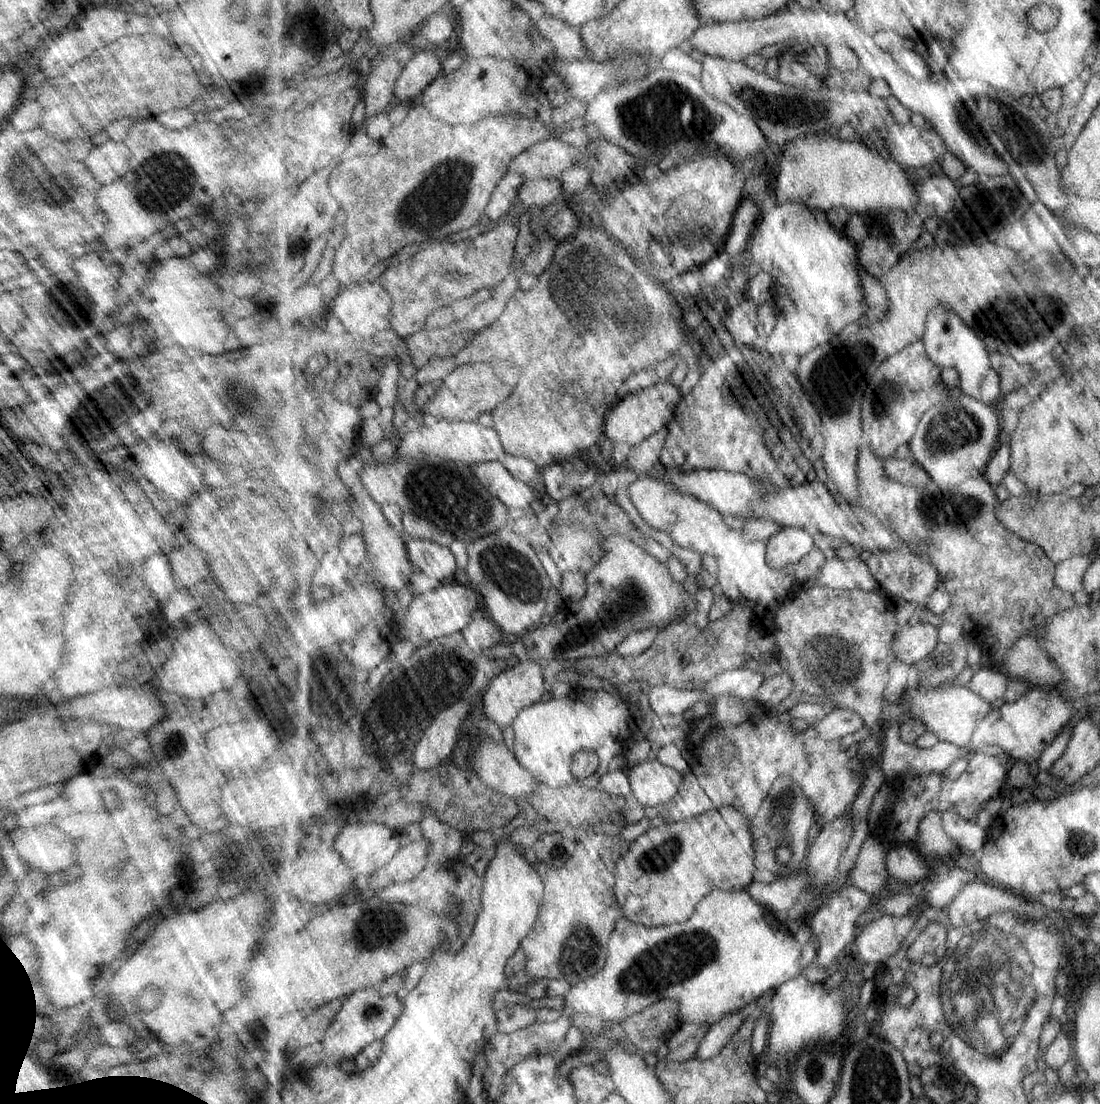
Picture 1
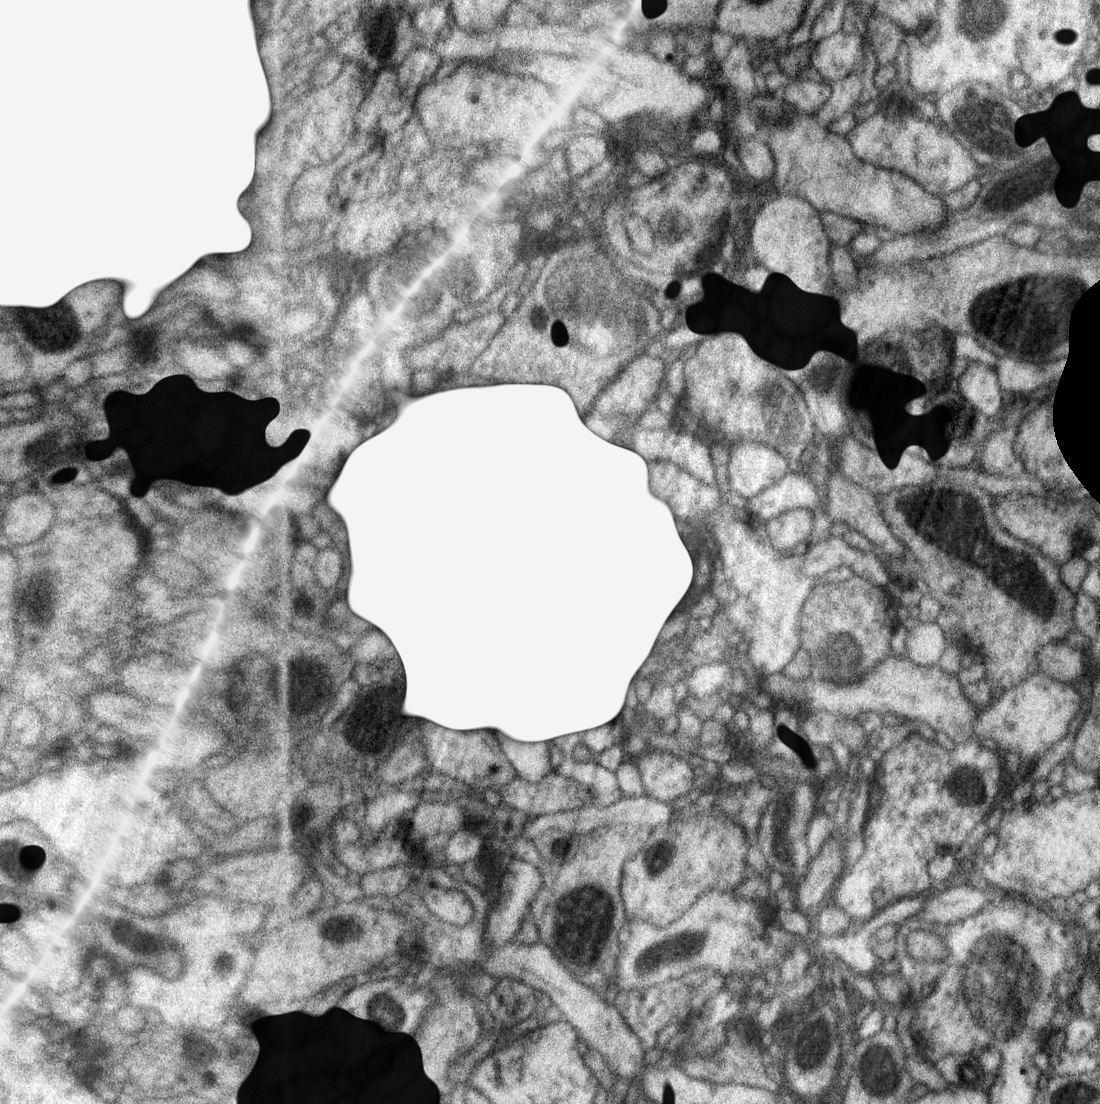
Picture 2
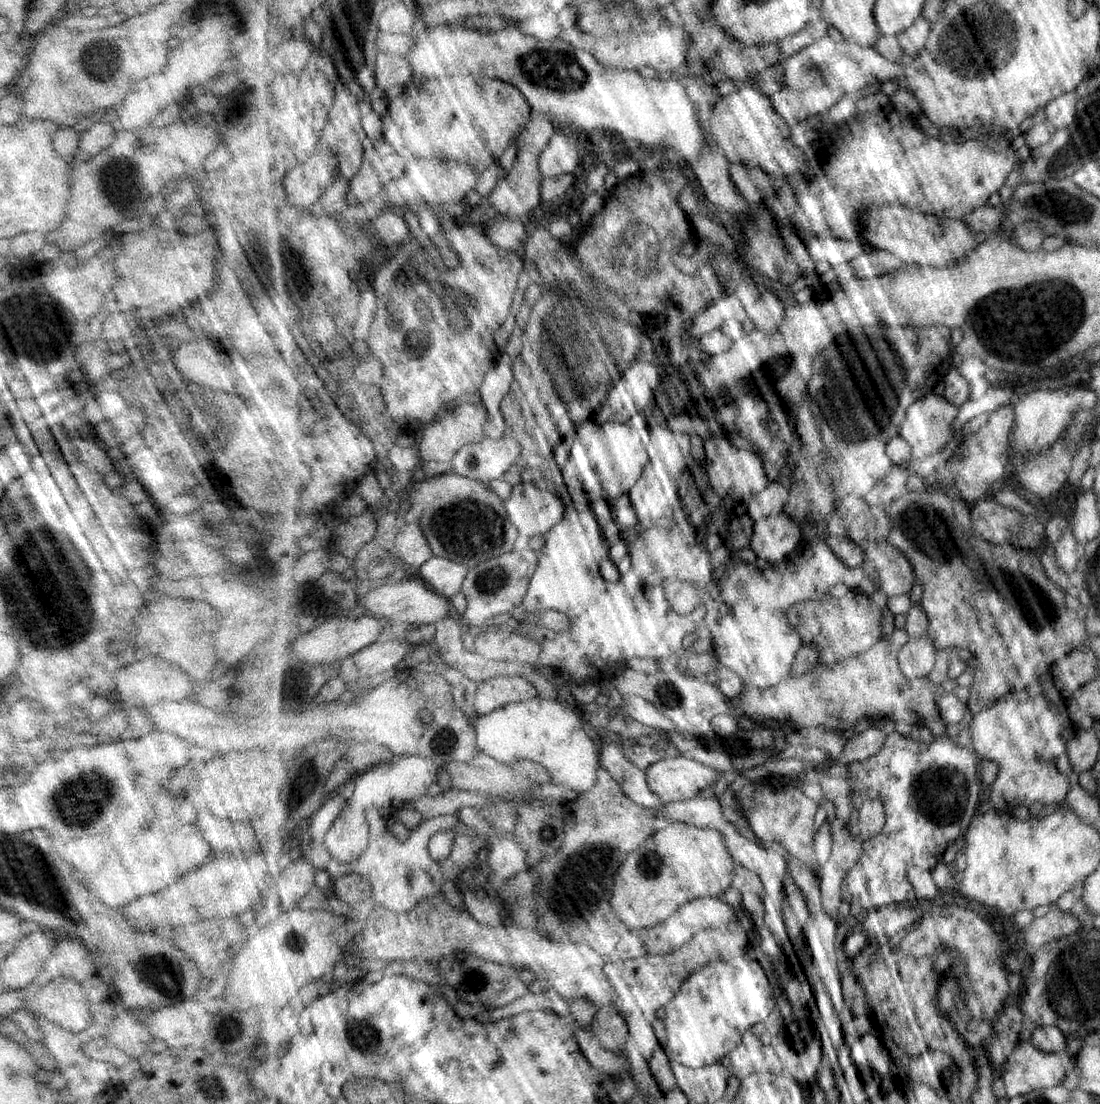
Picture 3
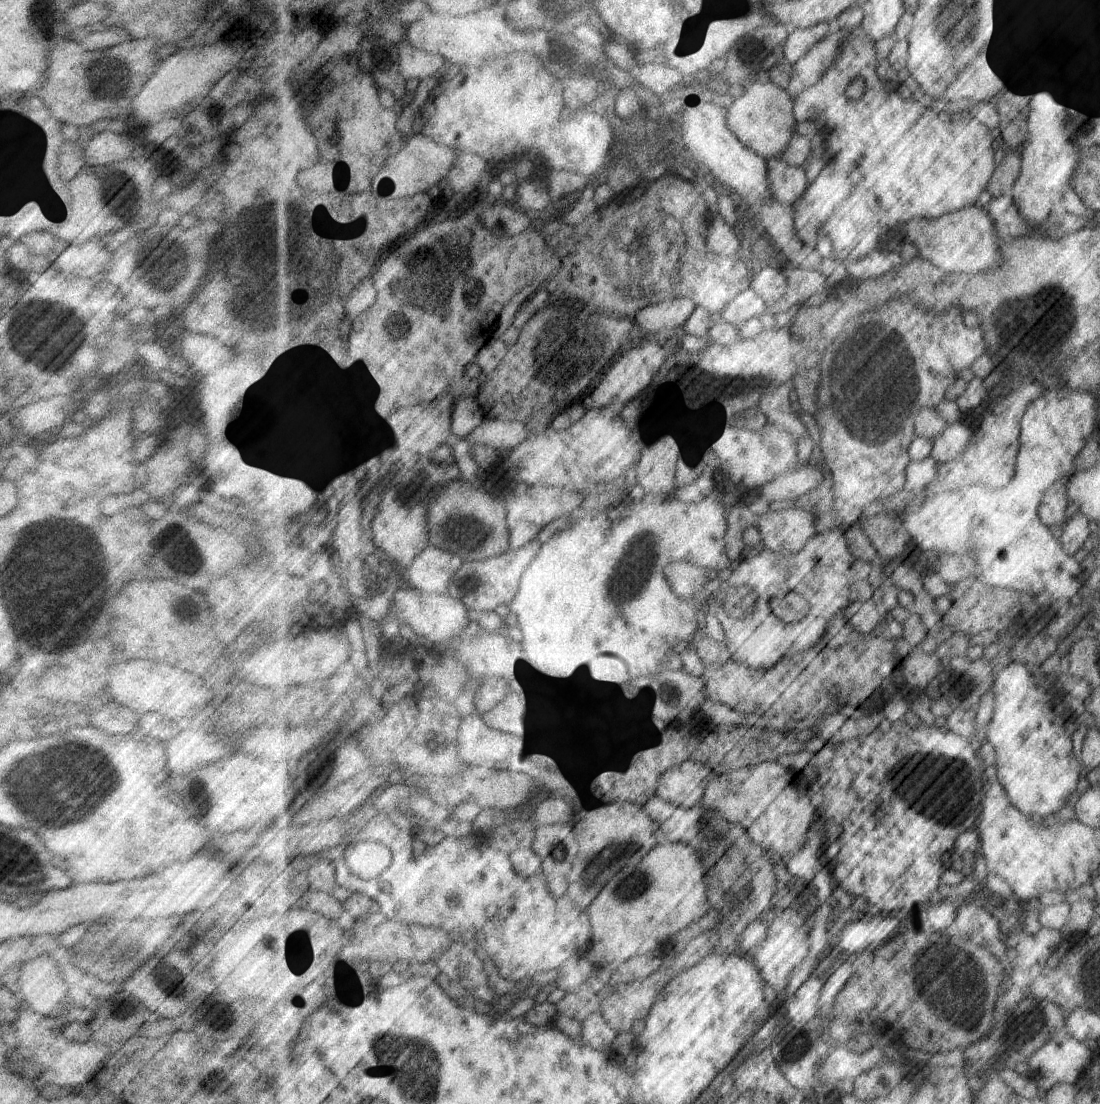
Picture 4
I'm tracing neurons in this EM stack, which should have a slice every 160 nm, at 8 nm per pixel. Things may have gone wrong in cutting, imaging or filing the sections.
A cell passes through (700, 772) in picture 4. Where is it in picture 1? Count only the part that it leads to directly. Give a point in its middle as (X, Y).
(650, 784)

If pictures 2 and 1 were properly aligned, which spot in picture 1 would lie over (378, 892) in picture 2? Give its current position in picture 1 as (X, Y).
(375, 894)

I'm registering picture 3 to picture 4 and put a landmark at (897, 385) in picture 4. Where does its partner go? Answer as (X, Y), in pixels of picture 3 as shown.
(882, 382)

